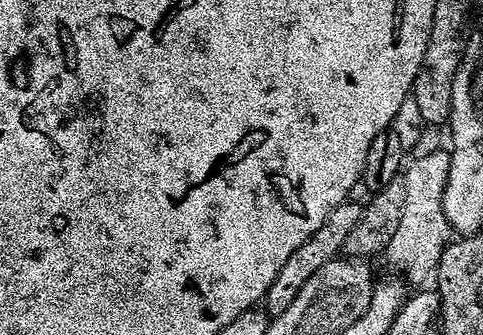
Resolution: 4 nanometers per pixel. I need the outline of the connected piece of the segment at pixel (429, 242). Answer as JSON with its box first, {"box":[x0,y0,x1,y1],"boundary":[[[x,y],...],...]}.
{"box":[383,148,450,282],"boundary":[[[444,148],[428,156],[412,158],[404,166],[403,180],[407,195],[403,198],[403,216],[399,218],[399,228],[391,243],[387,243],[383,257],[398,269],[398,274],[406,273],[401,275],[410,282],[419,280],[421,273],[436,274],[441,252],[450,240],[449,220],[443,211],[443,191],[447,187],[448,174],[449,153]]]}

